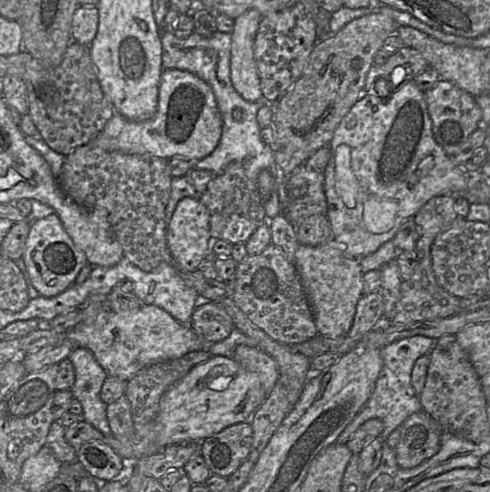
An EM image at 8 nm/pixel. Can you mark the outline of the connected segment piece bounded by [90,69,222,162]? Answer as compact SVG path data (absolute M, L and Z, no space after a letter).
M179 69L162 70L159 82L158 105L153 117L132 121L114 113L103 130L90 142L107 151L126 154L155 156L165 159L183 158L192 162L208 156L216 148L222 134L222 118L212 88L195 74Z

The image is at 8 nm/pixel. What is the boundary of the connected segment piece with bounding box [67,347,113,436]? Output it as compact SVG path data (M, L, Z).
M75 348L68 358L73 364L75 382L70 388L73 398L82 405L82 420L104 436L113 436L106 415L107 405L100 397L107 373L86 348Z

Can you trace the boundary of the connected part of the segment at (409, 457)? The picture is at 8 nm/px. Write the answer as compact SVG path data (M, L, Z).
M424 410L410 415L401 424L400 441L395 447L397 464L410 469L431 458L440 449L443 430Z

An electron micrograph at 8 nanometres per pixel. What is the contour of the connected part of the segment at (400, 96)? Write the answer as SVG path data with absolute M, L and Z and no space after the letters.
M413 80L406 82L388 100L377 96L374 85L369 90L364 87L359 100L336 128L328 147L331 157L323 171L326 216L332 238L344 246L345 254L357 259L392 240L401 225L414 217L431 198L464 192L467 186L464 175L467 169L455 164L435 141L424 91Z

